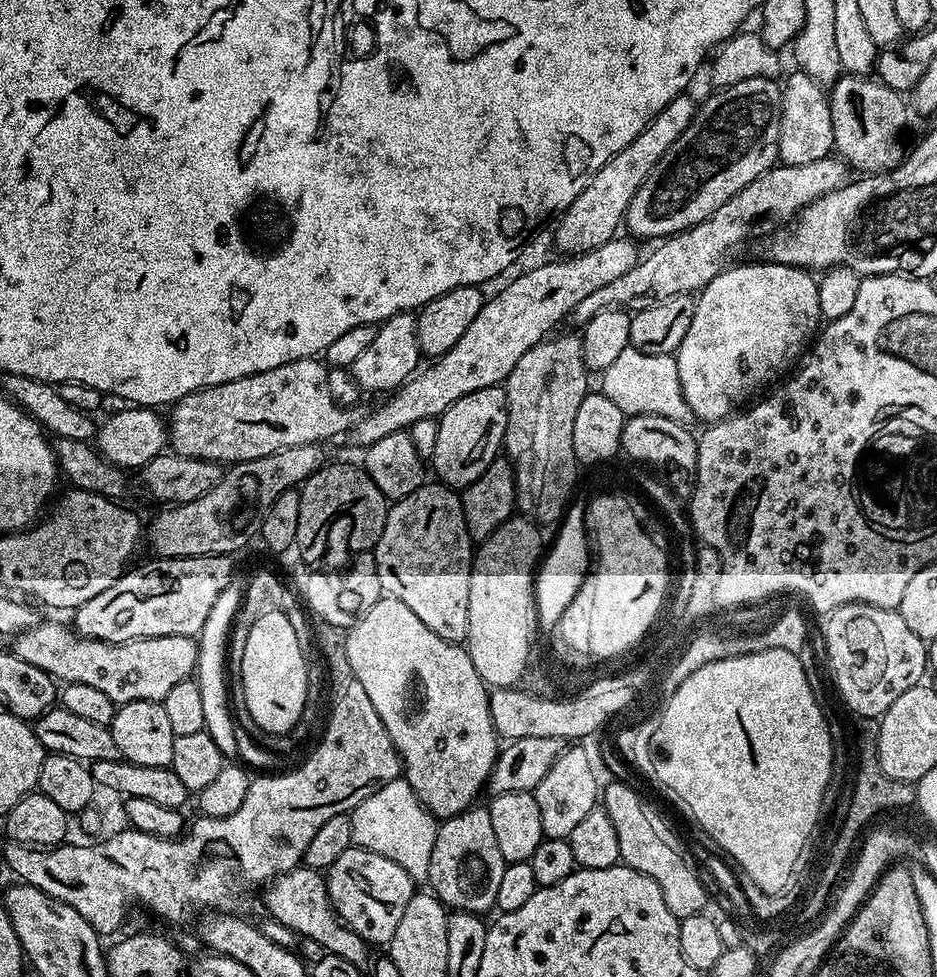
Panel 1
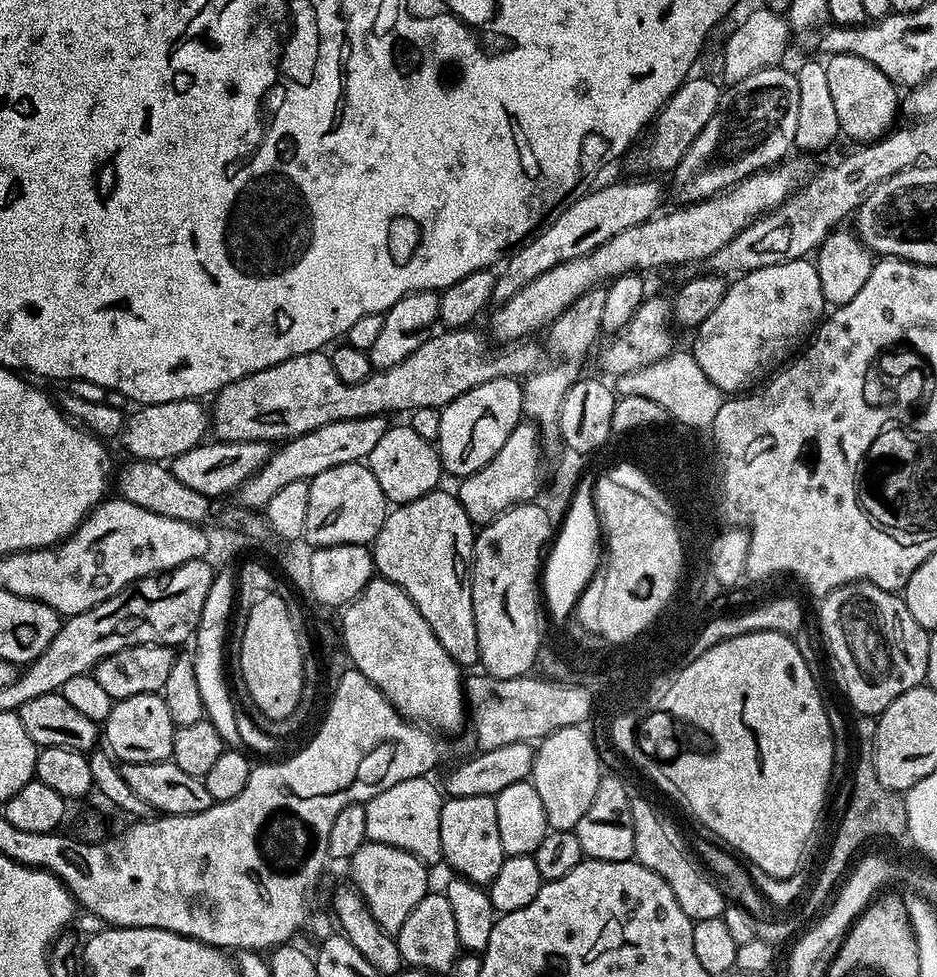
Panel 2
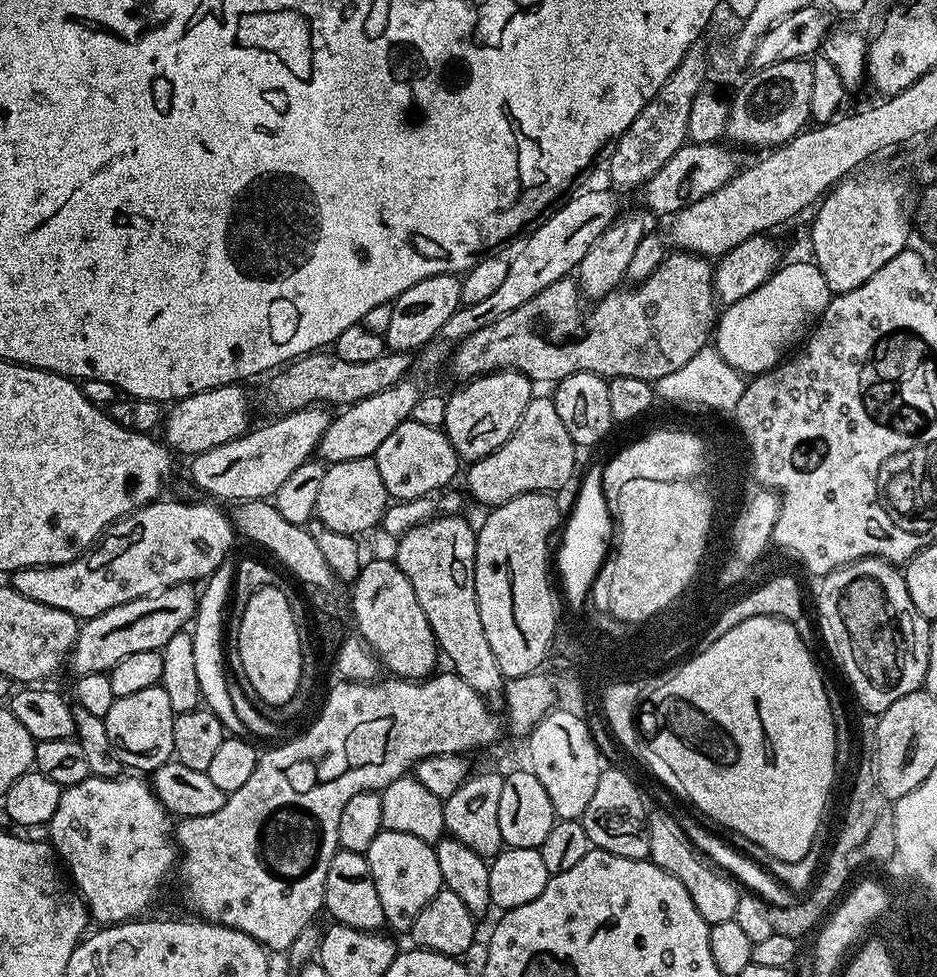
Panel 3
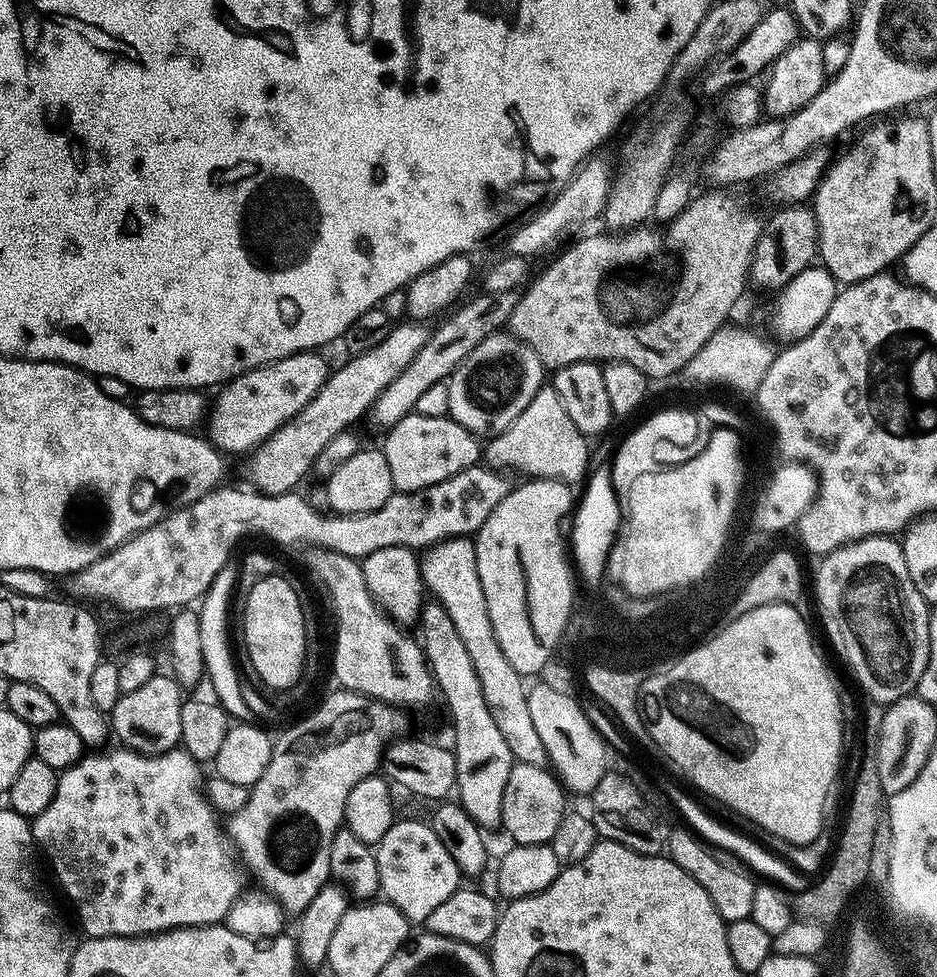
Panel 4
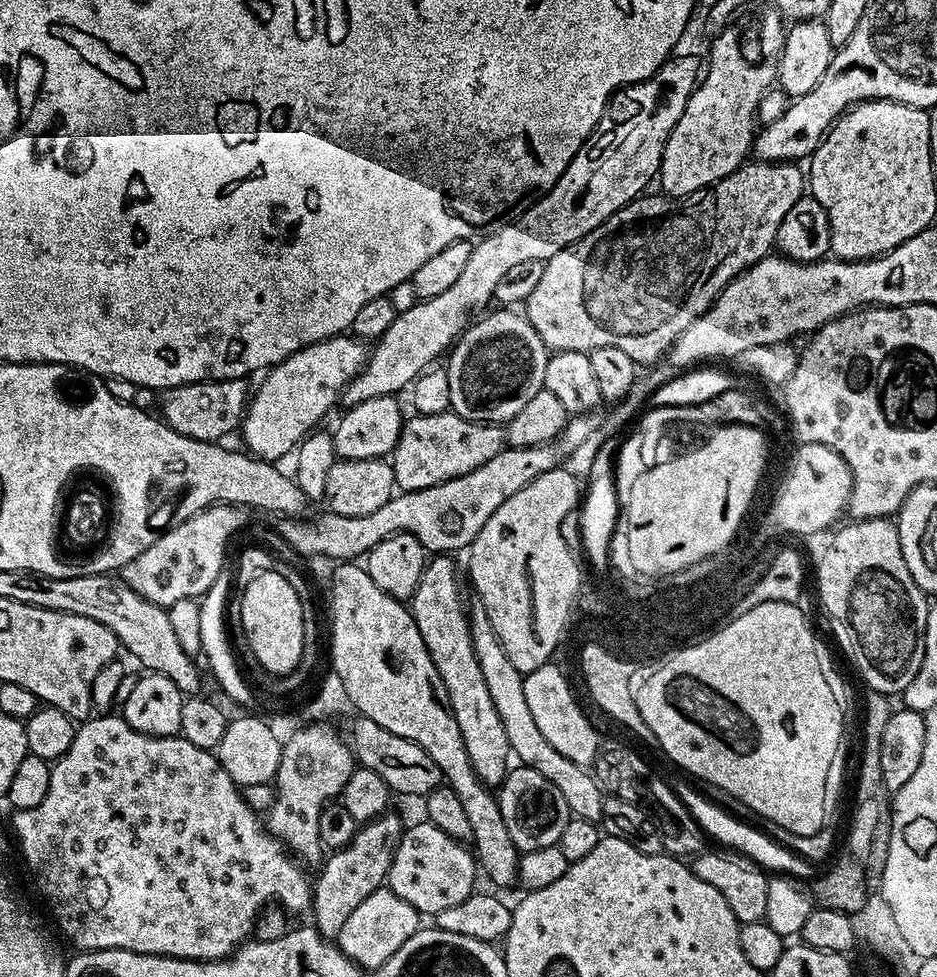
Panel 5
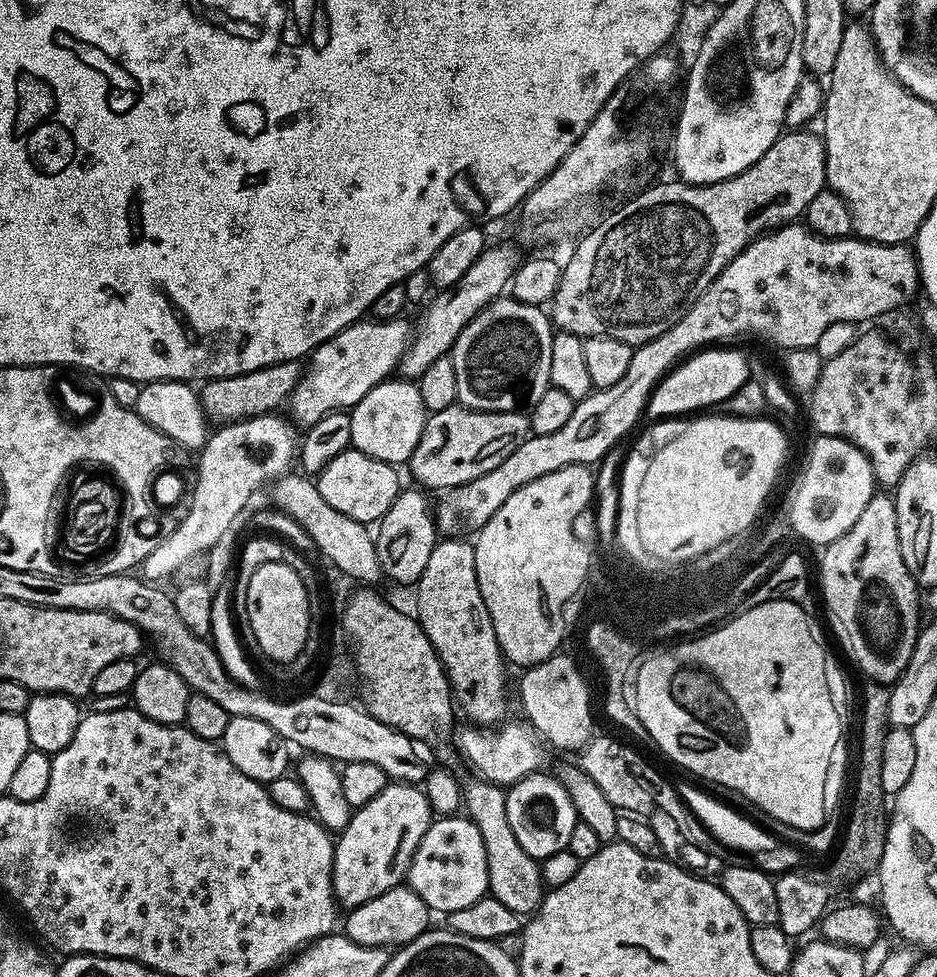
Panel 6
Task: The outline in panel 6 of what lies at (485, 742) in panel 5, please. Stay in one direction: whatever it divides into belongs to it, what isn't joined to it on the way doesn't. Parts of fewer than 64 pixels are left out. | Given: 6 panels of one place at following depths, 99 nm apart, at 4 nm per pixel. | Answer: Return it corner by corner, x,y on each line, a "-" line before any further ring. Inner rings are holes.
444,538
434,546
430,554
430,562
426,562
426,570
422,570
422,578
414,585
416,591
416,609
414,615
419,620
426,638
434,646
445,672
448,683
452,686
452,695
464,707
471,723
476,726
496,726
505,719
508,712
508,676
504,673
506,661
500,651
500,643
494,634
494,622
490,618
490,610
486,610
486,602
482,598
482,590
478,590
478,574
476,573
476,550
464,538

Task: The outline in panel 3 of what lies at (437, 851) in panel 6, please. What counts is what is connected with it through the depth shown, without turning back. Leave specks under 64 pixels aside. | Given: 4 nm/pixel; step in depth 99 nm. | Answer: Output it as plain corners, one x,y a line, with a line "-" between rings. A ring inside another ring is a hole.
390,829
377,834
374,842
370,842
366,855
374,887
378,889
378,898
382,901
382,914
387,927
407,933
422,906
426,906
426,902
430,902
430,898
445,887
435,847
414,834

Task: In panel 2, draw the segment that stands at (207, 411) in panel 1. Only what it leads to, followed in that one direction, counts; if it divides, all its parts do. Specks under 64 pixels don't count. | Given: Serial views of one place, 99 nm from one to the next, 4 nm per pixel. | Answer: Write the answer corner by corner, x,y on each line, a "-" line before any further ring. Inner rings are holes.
469,326
437,331
429,335
428,339
422,342
422,346
418,346
418,350
410,354
410,358
402,358
398,366
373,371
372,375
357,384
348,384
342,378
338,378
332,365
332,357
324,350
298,354
266,370
258,370
254,374
238,378
215,393
213,400
216,401
210,404
211,435
217,441
226,442
273,442
272,440
283,442
291,440
293,436
306,434
310,430
318,430
318,426
326,426
330,422
371,416
387,417
388,412
411,414
415,408
442,409
454,398
466,394
466,390
474,390
474,386
482,386
482,382
490,382
494,378
503,376
527,378
541,367
542,348
541,345
539,348
535,344
535,339
513,340
503,346
496,346
500,348
491,348
488,345
489,337
487,335
484,337
474,329
475,327

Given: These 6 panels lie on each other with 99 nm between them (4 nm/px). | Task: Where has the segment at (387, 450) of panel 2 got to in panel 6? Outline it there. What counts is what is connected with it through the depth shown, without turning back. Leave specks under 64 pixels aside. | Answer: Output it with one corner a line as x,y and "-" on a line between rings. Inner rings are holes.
454,403
446,410
431,413
424,421
422,438
418,438
418,446
414,446
414,454
407,462
407,471
412,471
412,476
425,489
440,488
447,490
457,488
466,482
474,482
474,478
482,478
482,474
490,474
494,466
499,466
522,442
530,435
530,420
523,411
515,412
479,412
473,408
466,408
459,403

